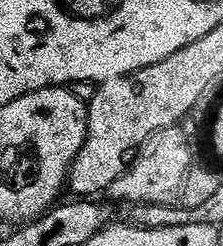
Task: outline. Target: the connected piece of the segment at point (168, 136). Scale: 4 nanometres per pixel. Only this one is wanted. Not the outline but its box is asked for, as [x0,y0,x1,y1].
[109,127,193,204]

